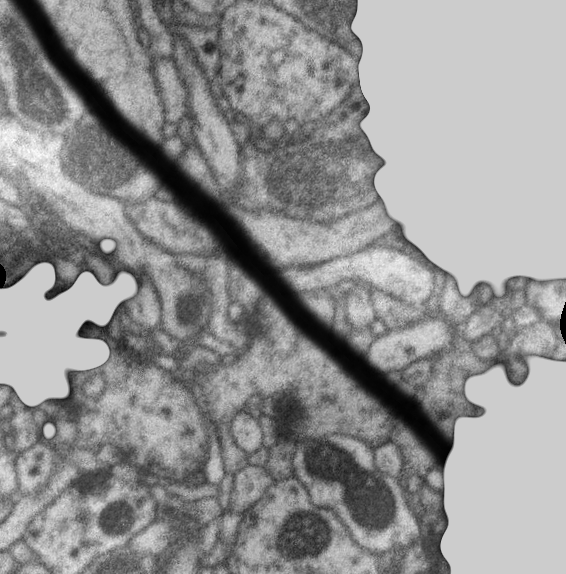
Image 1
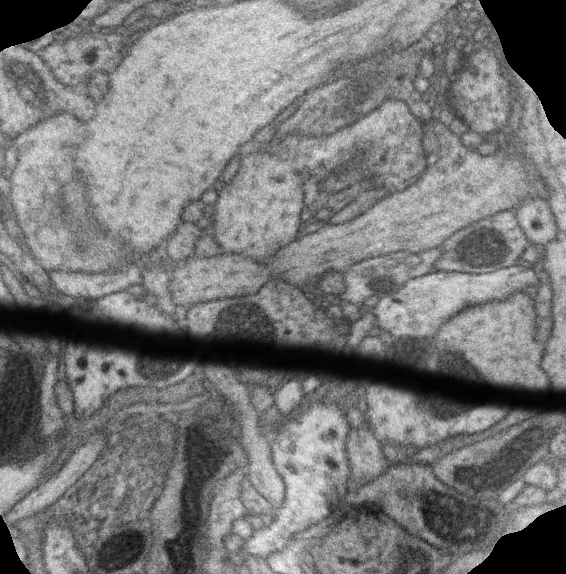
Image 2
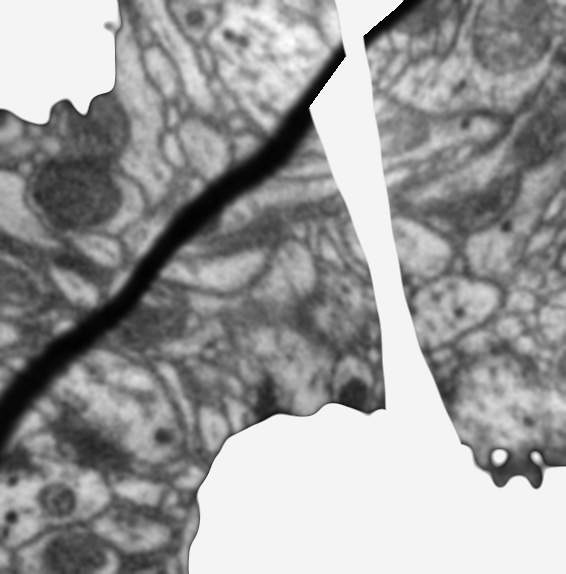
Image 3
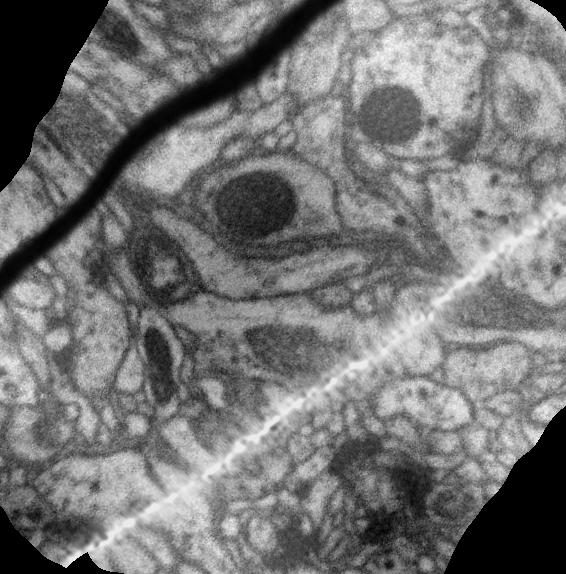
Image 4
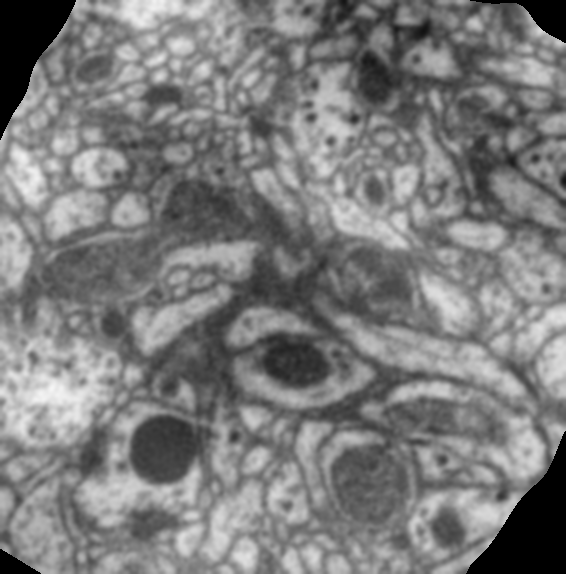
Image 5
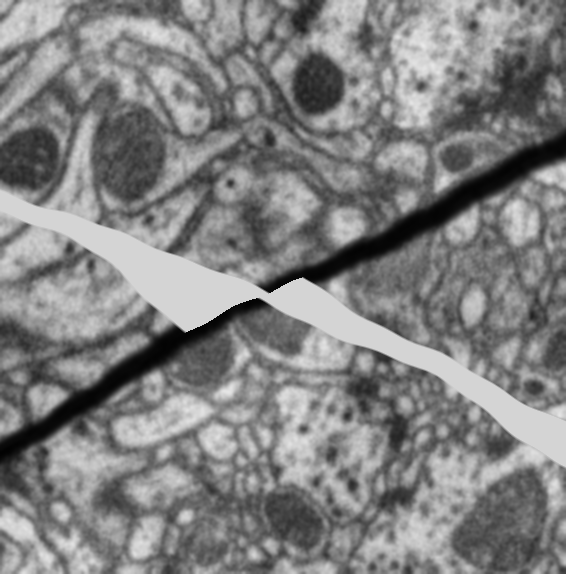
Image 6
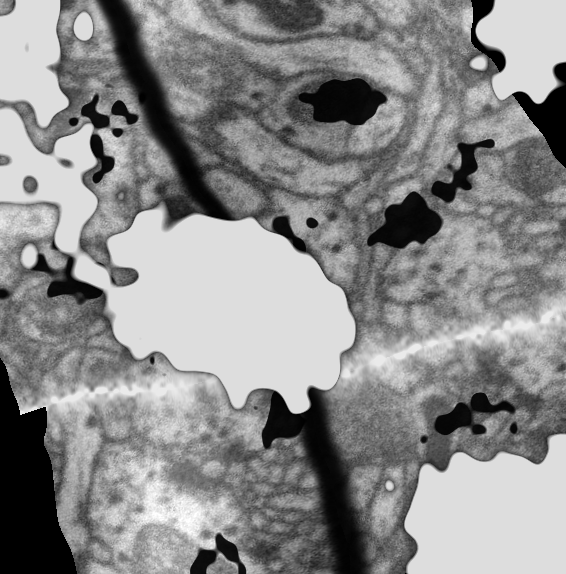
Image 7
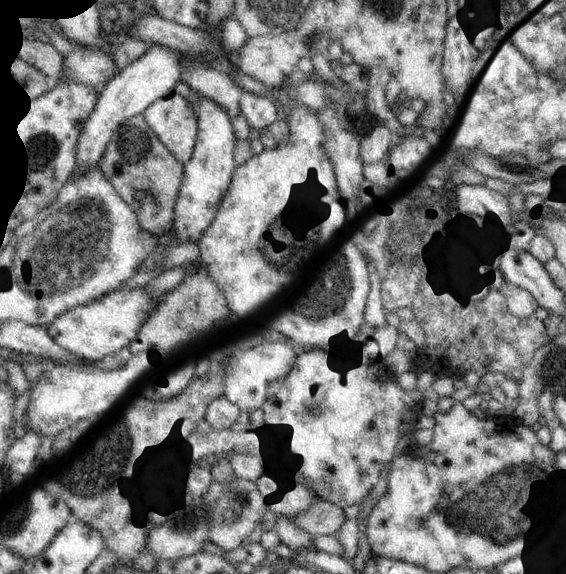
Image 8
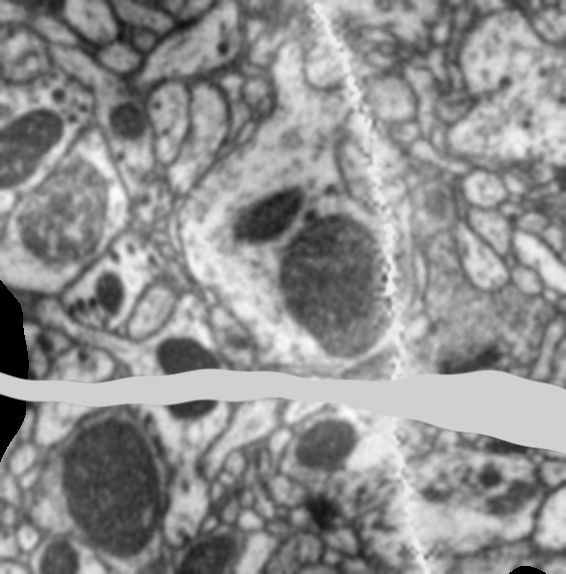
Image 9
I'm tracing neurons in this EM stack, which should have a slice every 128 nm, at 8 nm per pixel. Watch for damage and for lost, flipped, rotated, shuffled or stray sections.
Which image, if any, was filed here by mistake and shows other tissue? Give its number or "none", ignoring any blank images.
2

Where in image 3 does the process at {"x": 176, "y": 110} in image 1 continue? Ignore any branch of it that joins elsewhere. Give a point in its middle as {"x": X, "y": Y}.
{"x": 160, "y": 67}

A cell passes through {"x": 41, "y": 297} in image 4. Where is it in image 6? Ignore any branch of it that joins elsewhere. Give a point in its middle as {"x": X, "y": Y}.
{"x": 185, "y": 412}

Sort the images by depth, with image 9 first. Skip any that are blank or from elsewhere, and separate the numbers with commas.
9, 8, 7, 6, 5, 4, 3, 1

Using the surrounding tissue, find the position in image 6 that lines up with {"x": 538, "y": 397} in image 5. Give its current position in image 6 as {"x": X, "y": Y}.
{"x": 3, "y": 381}

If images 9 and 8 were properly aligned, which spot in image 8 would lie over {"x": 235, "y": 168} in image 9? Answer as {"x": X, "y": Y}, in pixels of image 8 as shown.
{"x": 257, "y": 180}

